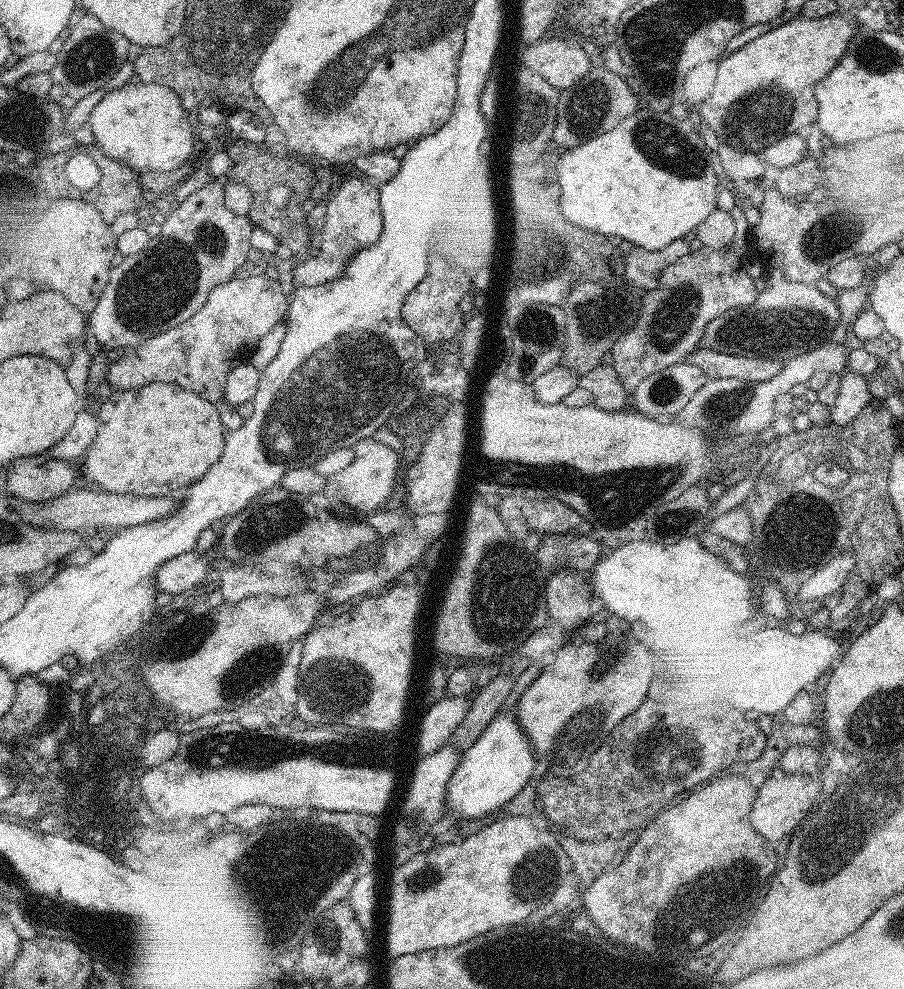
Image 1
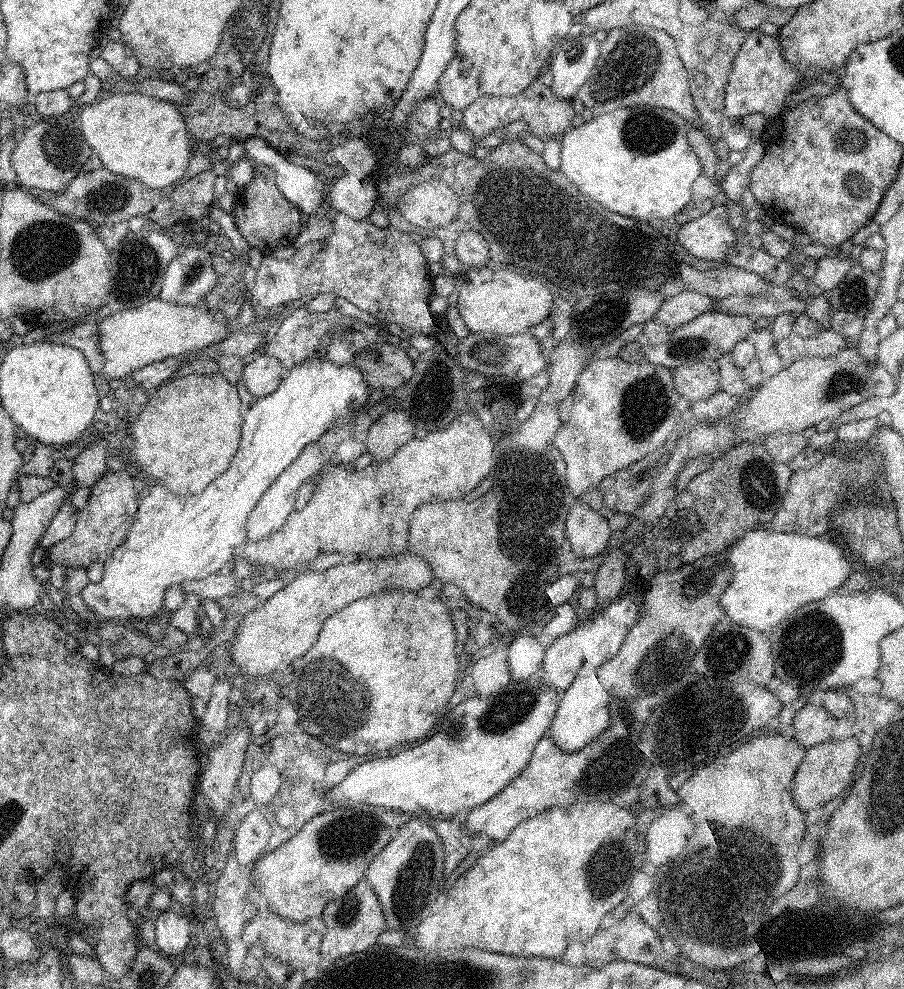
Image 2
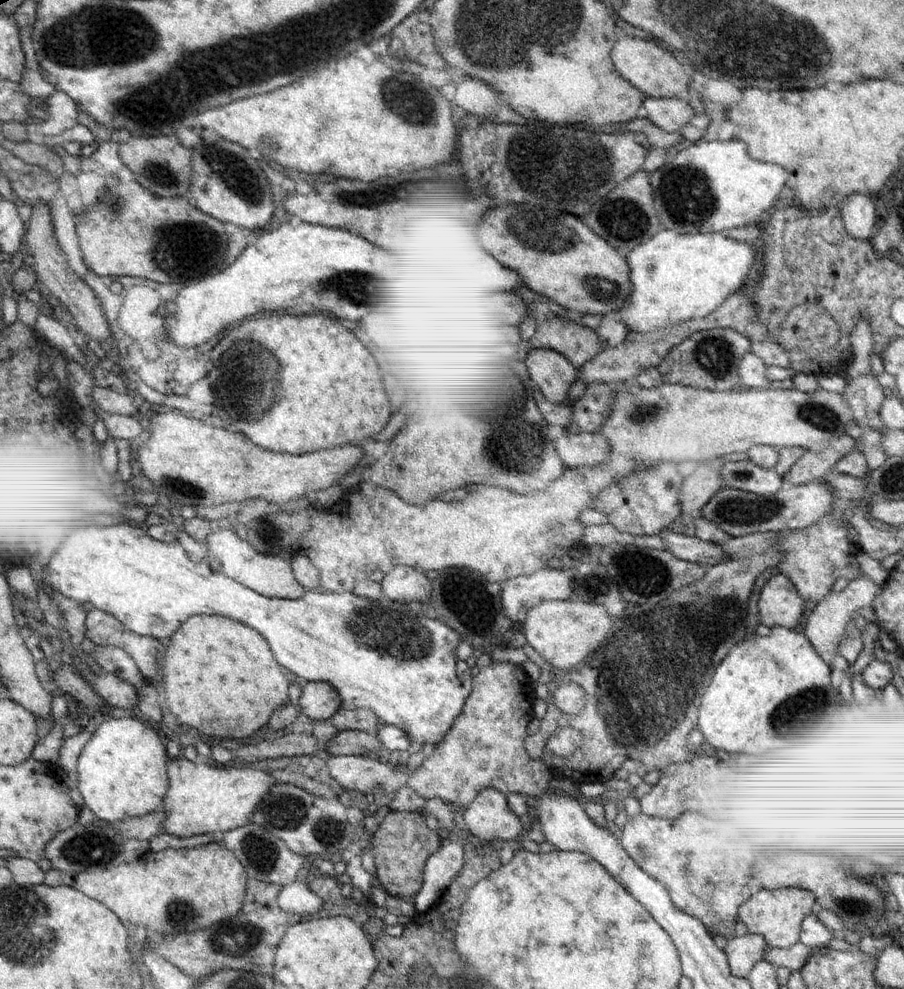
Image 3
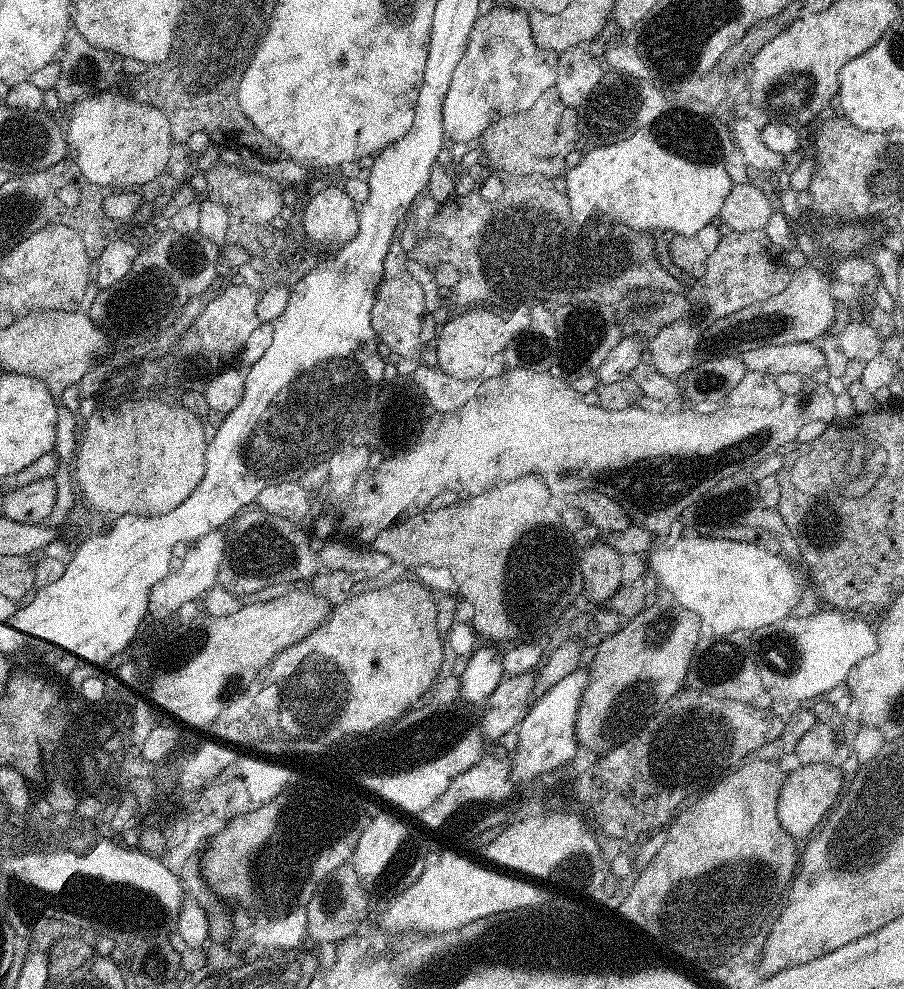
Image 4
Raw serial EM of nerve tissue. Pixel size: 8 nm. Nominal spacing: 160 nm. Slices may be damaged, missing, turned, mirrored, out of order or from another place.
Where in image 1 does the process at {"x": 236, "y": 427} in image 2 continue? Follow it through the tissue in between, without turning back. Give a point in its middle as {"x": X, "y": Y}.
{"x": 154, "y": 441}

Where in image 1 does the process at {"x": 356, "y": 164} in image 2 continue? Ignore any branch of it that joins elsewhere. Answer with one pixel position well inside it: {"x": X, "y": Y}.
{"x": 353, "y": 224}

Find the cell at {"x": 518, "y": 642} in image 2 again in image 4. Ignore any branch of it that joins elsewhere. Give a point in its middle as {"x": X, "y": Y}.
{"x": 484, "y": 673}

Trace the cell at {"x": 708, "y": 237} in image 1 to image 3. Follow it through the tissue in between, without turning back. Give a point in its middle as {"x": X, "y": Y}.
{"x": 825, "y": 625}

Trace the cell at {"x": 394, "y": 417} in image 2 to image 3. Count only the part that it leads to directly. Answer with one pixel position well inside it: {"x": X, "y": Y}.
{"x": 406, "y": 583}

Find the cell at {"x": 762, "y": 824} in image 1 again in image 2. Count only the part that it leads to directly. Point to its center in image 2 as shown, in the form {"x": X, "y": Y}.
{"x": 827, "y": 769}

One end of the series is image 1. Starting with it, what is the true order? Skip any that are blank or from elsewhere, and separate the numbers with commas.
1, 4, 3, 2

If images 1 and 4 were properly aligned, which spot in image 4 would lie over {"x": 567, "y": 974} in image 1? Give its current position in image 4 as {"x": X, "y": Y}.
{"x": 604, "y": 946}

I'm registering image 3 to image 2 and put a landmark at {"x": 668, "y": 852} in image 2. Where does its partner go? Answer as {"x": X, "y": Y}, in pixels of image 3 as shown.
{"x": 488, "y": 93}

